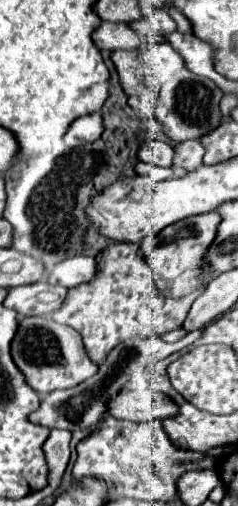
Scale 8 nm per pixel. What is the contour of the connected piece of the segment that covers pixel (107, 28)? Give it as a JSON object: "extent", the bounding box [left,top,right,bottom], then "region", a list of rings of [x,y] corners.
{"extent":[92,22,140,50],"region":[[[100,22],[92,32],[92,40],[100,50],[132,50],[140,44],[138,34],[128,24]]]}

